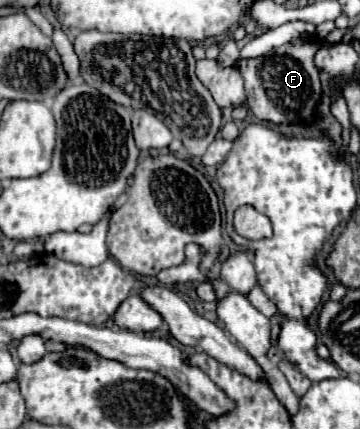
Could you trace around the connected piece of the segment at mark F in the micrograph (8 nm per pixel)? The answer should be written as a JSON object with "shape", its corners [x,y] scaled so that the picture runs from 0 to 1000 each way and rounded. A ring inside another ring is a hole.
{"shape":[[[775,107],[731,135],[703,135],[692,145],[658,149],[681,182],[686,247],[719,280],[736,280],[764,294],[864,294],[892,275],[881,247],[892,242],[897,200],[886,163],[869,154],[875,117],[881,107]]]}

